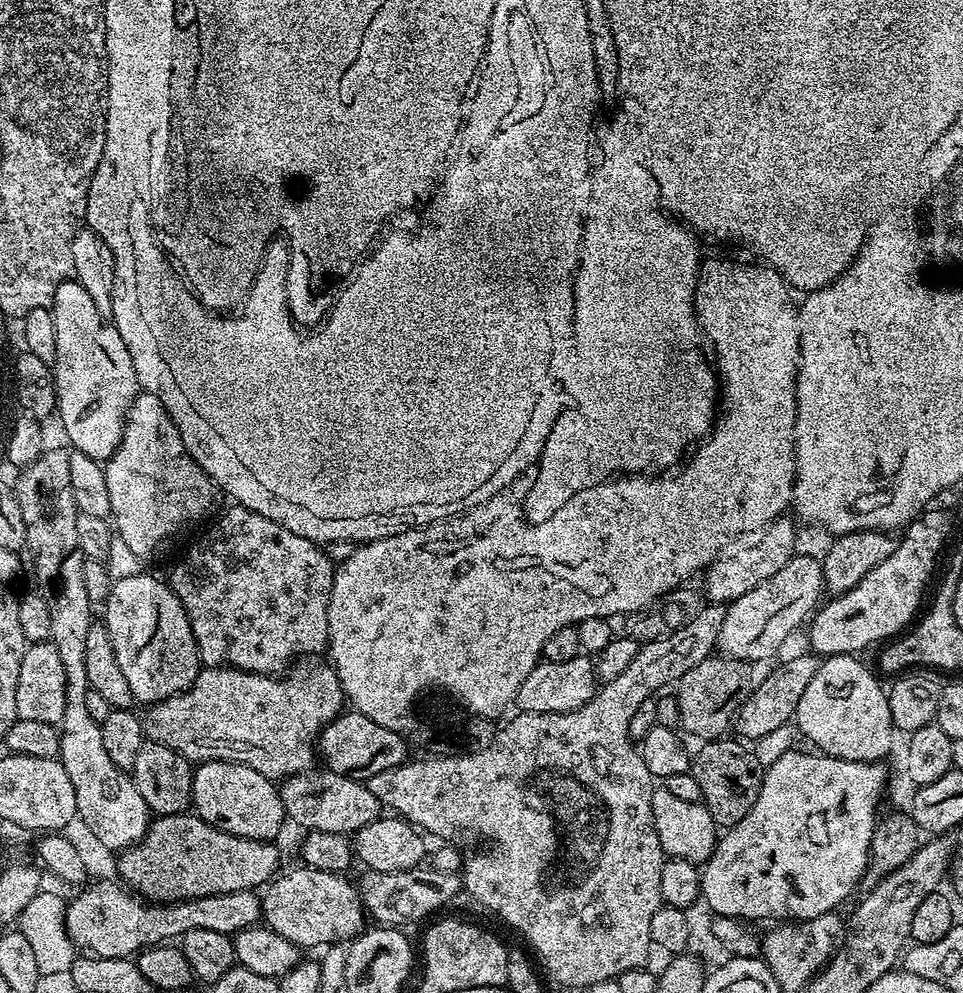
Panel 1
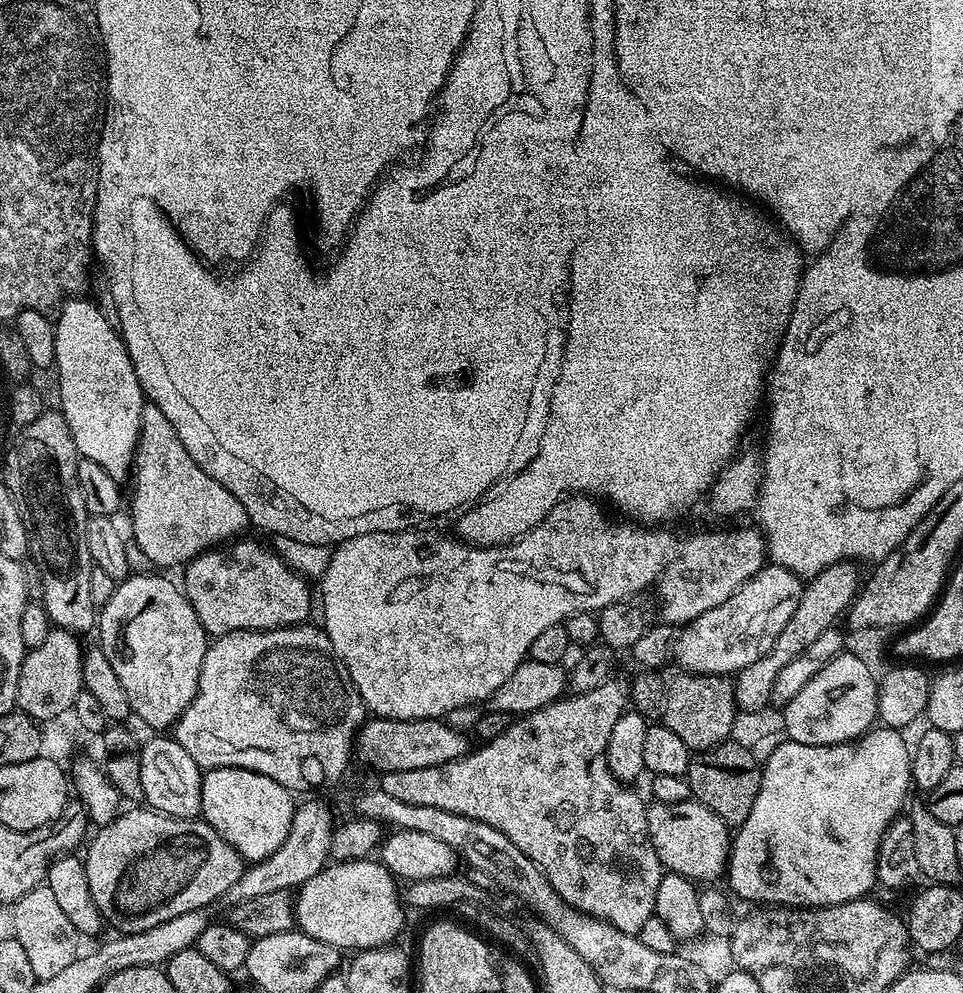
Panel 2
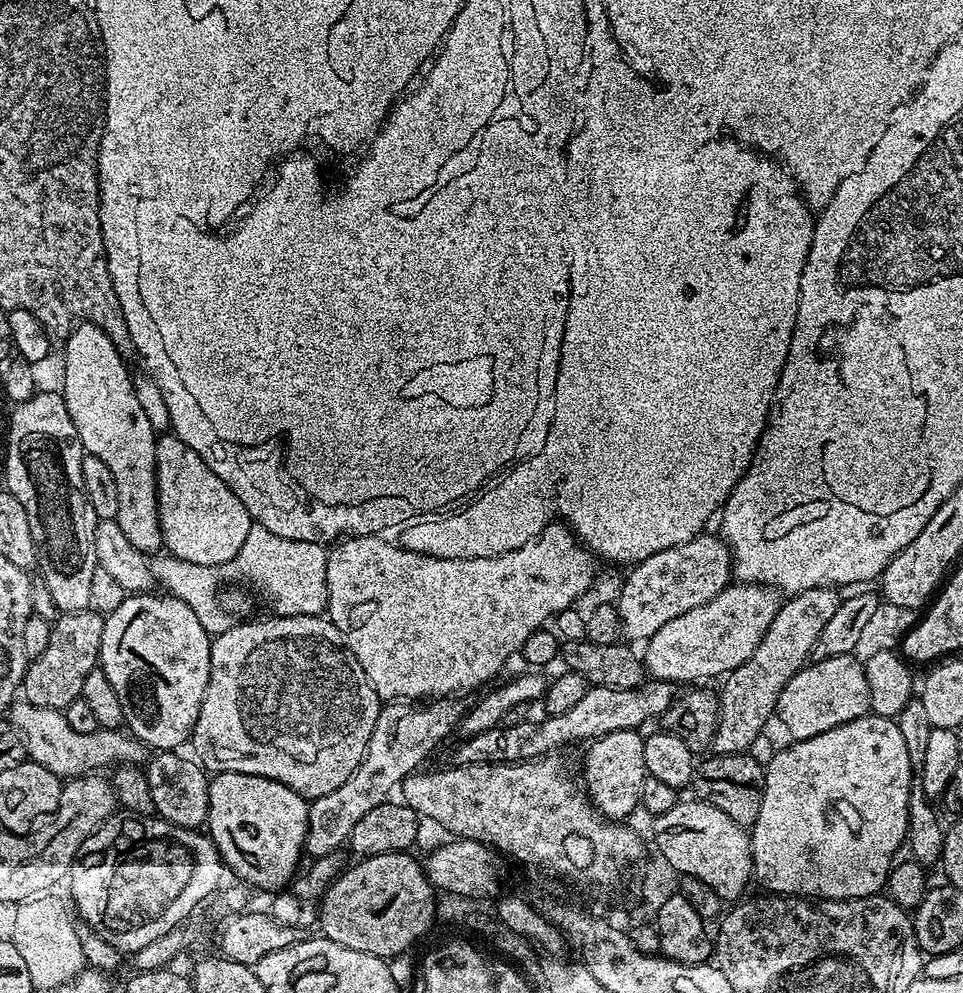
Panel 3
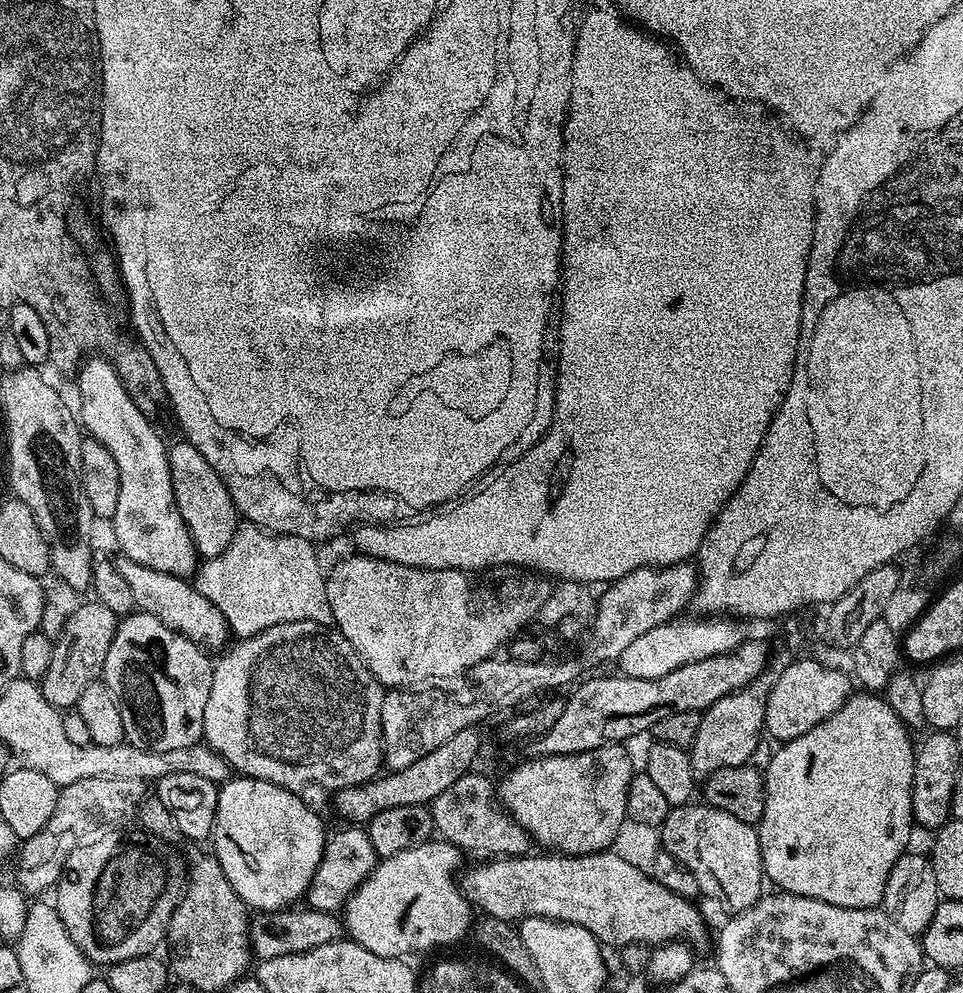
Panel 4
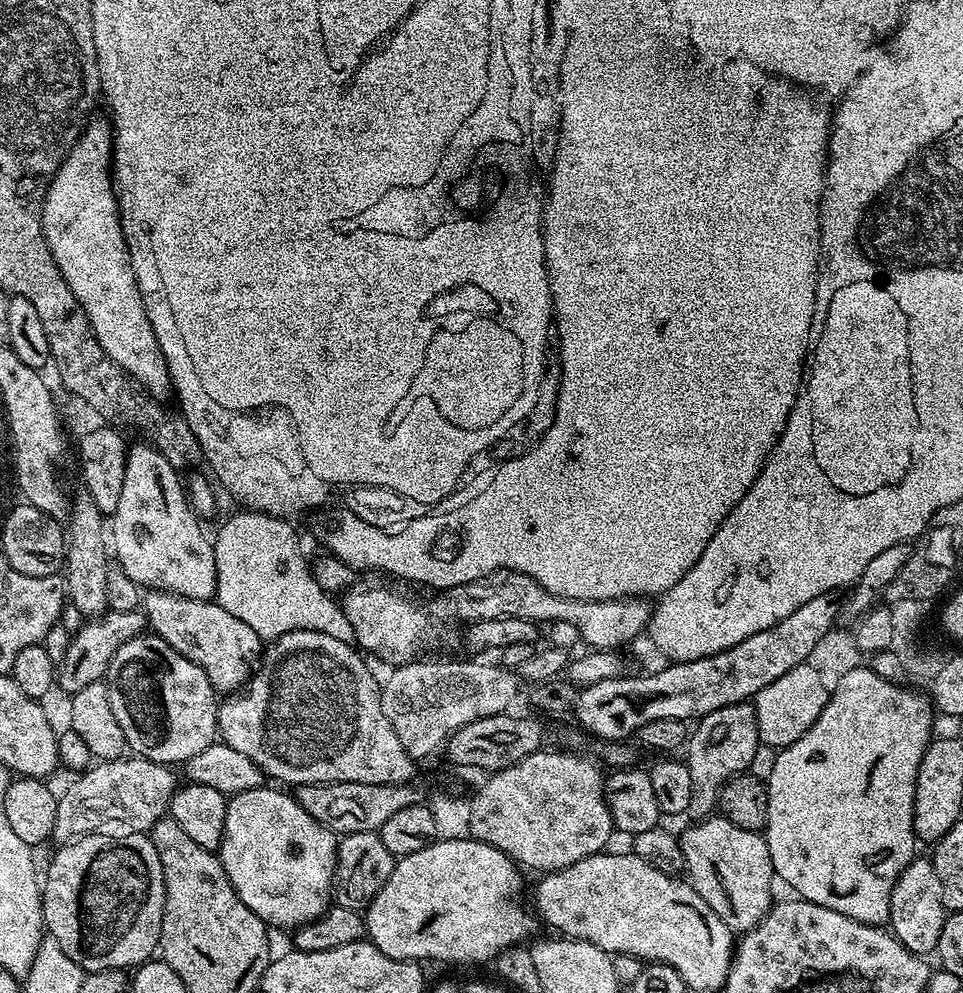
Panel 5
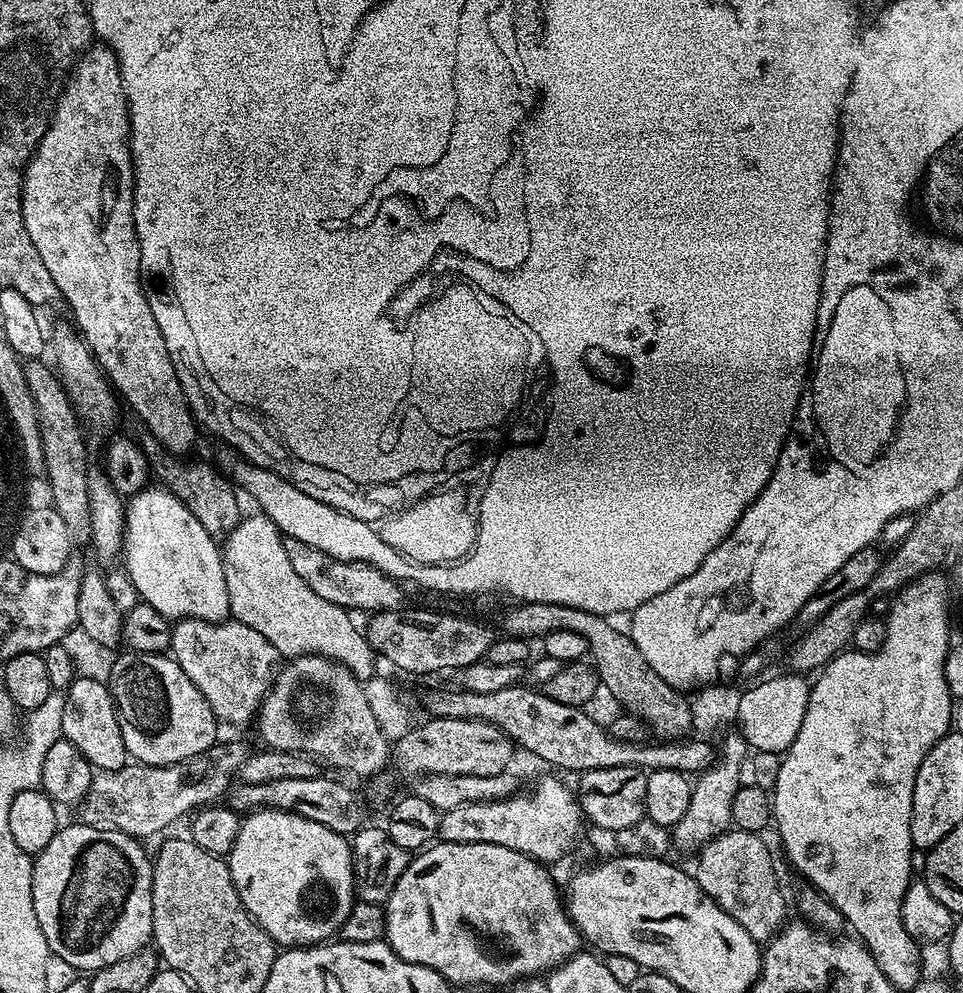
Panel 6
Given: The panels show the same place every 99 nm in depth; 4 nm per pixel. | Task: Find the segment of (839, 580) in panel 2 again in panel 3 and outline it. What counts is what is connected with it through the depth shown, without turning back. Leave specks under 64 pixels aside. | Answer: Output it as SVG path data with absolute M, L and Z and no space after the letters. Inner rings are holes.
M815 588L791 593L781 603L770 630L758 642L758 650L742 666L723 677L724 689L719 689L720 716L711 747L717 753L747 753L748 747L765 731L764 723L776 716L776 703L790 678L809 663L818 636L838 610L842 596L835 588Z

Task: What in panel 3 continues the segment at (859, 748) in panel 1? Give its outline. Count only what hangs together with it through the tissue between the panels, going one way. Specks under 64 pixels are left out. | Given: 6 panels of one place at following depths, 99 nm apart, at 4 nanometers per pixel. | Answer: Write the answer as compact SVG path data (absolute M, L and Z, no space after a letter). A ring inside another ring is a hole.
M852 654L805 664L790 682L786 682L776 703L778 721L792 735L793 741L826 734L826 730L834 730L834 726L842 726L869 712L864 665Z

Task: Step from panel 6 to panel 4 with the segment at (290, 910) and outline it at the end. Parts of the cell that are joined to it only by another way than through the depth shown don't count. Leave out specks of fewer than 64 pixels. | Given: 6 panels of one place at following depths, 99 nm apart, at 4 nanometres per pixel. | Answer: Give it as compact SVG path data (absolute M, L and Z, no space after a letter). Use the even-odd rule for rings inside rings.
M233 775L219 785L218 791L220 797L216 807L214 855L230 886L234 886L238 898L242 898L242 902L257 913L282 912L285 908L293 907L299 901L296 899L299 896L301 899L307 893L314 870L318 870L318 862L322 858L326 831L319 814L307 808L293 789L256 780L253 776Z

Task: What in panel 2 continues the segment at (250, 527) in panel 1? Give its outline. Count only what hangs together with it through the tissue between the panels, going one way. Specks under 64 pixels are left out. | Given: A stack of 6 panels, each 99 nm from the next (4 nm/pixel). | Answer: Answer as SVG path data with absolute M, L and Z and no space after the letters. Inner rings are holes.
M237 538L221 543L215 548L208 548L188 561L184 572L182 591L187 596L194 614L202 622L209 637L225 636L233 630L267 630L270 628L290 628L303 624L309 619L314 604L314 592L308 589L309 581L296 572L284 560L279 552L259 544L256 540Z

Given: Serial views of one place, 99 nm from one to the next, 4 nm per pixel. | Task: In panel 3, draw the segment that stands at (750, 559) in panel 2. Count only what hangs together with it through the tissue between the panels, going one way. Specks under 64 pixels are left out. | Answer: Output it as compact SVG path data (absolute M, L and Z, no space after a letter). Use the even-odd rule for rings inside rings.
M710 532L698 535L690 542L680 543L668 550L659 551L650 558L641 560L629 572L631 572L621 590L616 607L620 619L621 635L630 642L640 640L646 642L658 632L659 627L664 626L673 618L694 609L695 606L705 605L712 601L722 589L727 588L732 580L732 556L727 544L721 537L710 535Z

